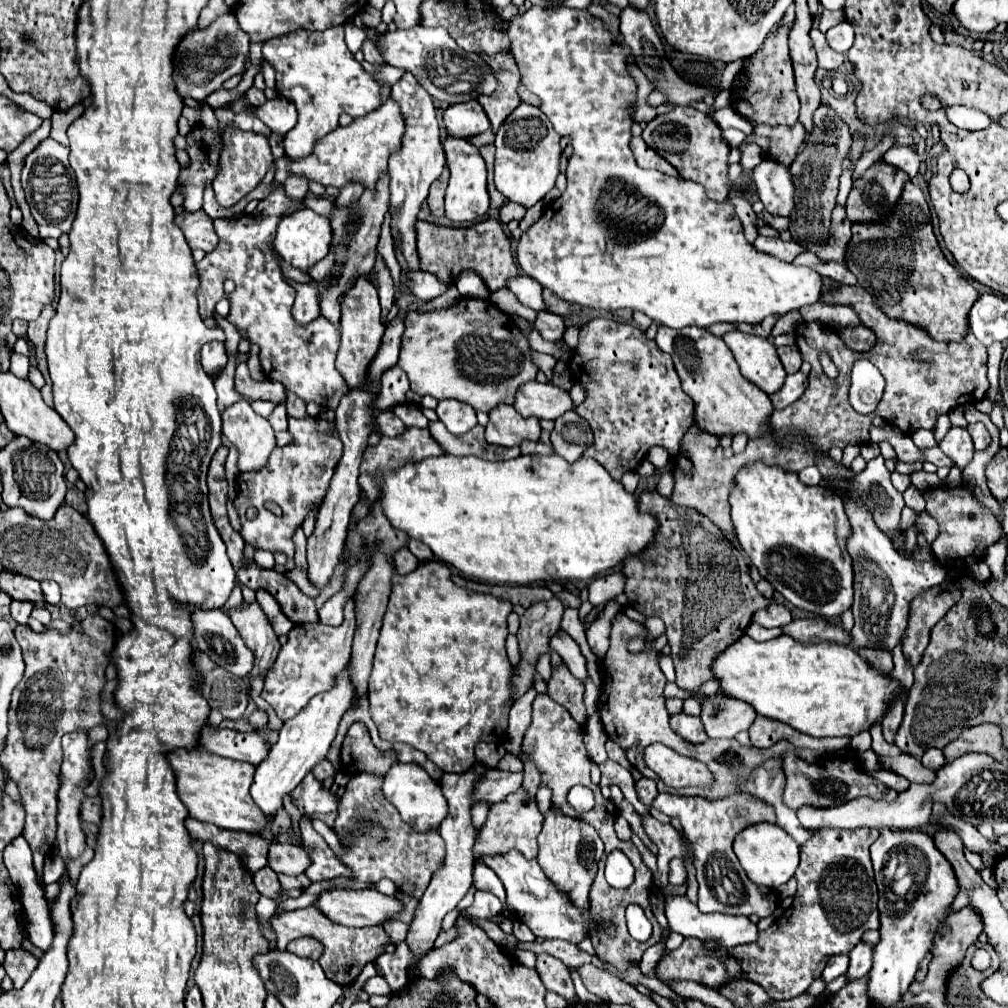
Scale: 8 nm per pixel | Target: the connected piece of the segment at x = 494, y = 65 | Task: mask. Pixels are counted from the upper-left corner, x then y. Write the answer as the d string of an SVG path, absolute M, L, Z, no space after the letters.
M505 51L497 55L481 53L481 59L491 67L493 77L497 79L497 89L491 95L479 95L477 101L483 105L493 131L497 131L497 127L505 121L505 117L521 103L517 95L521 75L515 59Z

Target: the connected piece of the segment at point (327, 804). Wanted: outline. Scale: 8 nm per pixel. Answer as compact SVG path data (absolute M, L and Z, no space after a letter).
M311 773L293 789L293 801L297 807L309 815L313 813L337 813L337 795L329 789L323 789L323 783Z

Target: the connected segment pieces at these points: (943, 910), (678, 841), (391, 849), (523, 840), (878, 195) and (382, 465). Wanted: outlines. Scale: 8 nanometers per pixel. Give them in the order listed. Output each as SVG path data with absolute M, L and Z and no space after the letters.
M923 831L881 833L871 847L871 859L879 887L881 941L869 973L869 997L875 1005L885 1007L897 1003L915 979L921 959L929 953L937 925L949 915L947 907L957 895L957 881L953 881L949 861Z
M641 817L641 825L647 833L647 837L659 847L657 857L657 871L653 873L655 886L665 888L669 882L664 882L664 876L669 873L669 861L673 857L685 859L685 847L679 831L675 831L671 825L659 823L655 817Z
M357 773L349 779L339 803L339 813L335 819L335 833L347 845L347 853L341 855L341 859L345 861L345 865L349 865L349 869L353 869L355 881L337 879L337 881L327 881L327 883L313 883L297 899L281 901L277 905L277 911L285 911L285 909L291 911L291 909L307 907L317 899L317 893L325 891L329 885L353 889L353 887L361 887L363 883L377 883L383 877L391 879L399 891L421 899L421 895L425 893L429 885L431 875L441 867L441 853L445 853L445 843L441 841L441 835L437 829L419 833L413 827L405 825L397 809L393 809L393 805L383 797L381 785L383 785L381 775Z
M517 789L515 793L507 795L503 801L493 803L489 807L487 821L475 833L473 857L479 861L483 855L493 855L495 857L495 855L505 855L507 851L515 849L531 861L531 859L537 857L537 835L541 831L541 823L543 823L543 815L537 807L537 801L525 789Z
M885 161L871 165L853 181L853 189L847 197L849 221L877 221L877 217L887 217L887 211L897 203L905 181L909 181L909 177L899 167Z
M411 427L411 429L405 429L405 433L401 437L381 437L379 445L377 447L367 447L365 455L363 455L363 463L361 463L361 475L359 475L359 483L361 483L361 489L365 493L365 501L375 501L379 497L379 491L377 491L377 477L379 477L379 469L397 469L399 465L407 465L407 463L419 463L423 461L425 457L431 457L431 455L443 455L443 449L439 447L439 443L431 437L429 429L419 429L419 427Z

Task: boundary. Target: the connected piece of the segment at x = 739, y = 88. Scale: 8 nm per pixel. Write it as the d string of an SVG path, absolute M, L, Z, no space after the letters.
M777 25L765 39L763 47L743 63L741 77L737 85L731 89L731 107L745 117L753 127L757 125L795 125L799 117L799 99L795 91L795 75L793 63L789 57L789 31L791 25Z

